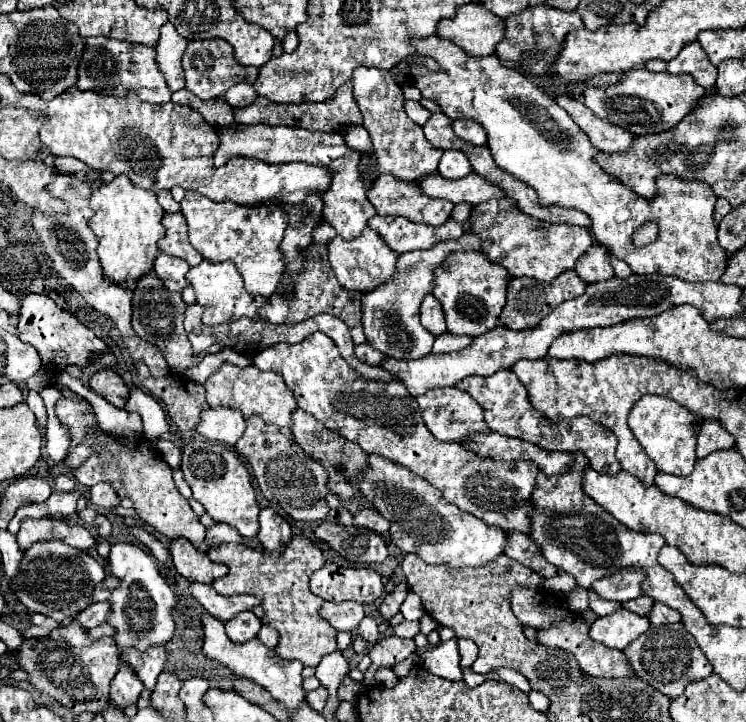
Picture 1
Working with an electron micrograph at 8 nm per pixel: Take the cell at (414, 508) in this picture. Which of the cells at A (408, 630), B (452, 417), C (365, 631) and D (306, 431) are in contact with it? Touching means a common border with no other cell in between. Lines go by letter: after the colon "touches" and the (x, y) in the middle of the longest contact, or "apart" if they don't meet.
A: apart
B: apart
C: apart
D: touches (361, 475)

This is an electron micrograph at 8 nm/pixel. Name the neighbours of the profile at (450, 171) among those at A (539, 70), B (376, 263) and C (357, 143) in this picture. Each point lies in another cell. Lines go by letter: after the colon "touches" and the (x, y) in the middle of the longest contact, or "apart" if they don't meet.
A: apart
B: apart
C: apart

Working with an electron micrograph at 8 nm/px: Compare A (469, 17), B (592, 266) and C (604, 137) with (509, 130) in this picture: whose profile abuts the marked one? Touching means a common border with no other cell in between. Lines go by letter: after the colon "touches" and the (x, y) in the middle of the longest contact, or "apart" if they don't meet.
A: touches (462, 49)
B: touches (603, 246)
C: touches (576, 124)

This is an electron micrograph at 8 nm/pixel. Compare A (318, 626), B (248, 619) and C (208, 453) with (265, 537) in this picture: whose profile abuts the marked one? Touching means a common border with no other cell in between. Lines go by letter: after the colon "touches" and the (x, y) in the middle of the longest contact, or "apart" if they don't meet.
A: touches (282, 548)
B: apart
C: touches (258, 522)

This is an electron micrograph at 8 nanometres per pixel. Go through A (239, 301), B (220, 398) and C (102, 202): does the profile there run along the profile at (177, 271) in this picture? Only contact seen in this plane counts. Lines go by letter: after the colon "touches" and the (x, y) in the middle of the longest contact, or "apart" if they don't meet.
A: touches (186, 276)
B: apart
C: touches (154, 260)

